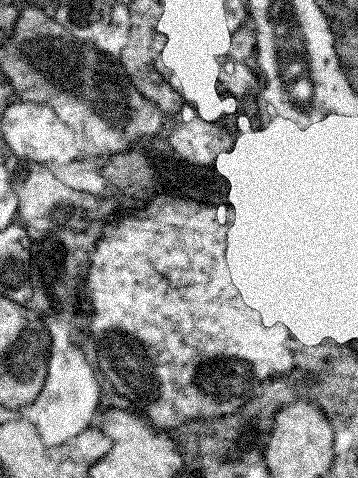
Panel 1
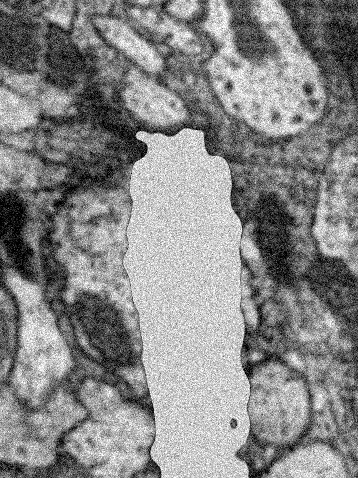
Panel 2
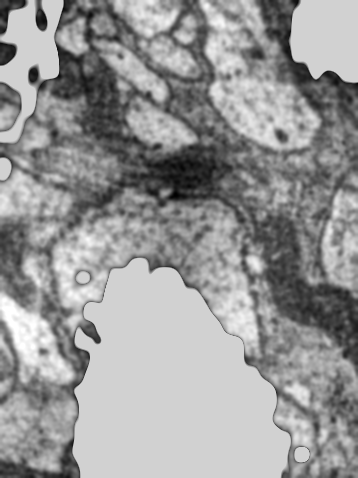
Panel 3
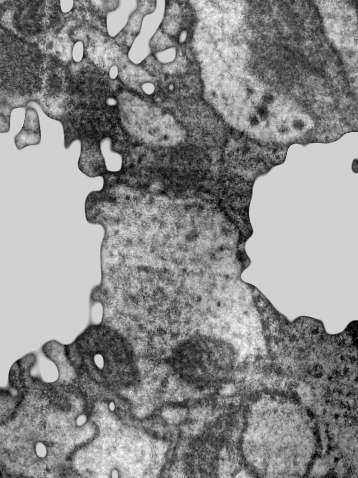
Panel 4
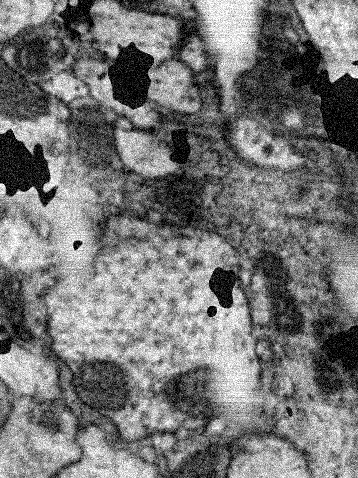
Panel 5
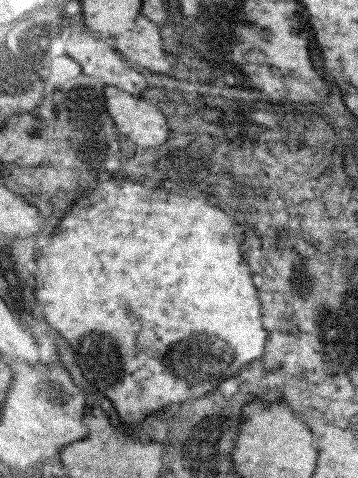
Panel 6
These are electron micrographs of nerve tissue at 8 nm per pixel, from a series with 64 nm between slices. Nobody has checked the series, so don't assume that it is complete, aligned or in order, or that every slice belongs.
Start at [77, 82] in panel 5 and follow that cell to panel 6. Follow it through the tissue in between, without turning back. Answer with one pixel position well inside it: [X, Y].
[58, 72]

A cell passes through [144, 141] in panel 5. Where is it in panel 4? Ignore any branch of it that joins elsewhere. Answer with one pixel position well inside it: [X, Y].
[145, 122]

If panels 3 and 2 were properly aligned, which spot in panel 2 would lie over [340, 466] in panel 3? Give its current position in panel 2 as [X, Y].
[332, 441]

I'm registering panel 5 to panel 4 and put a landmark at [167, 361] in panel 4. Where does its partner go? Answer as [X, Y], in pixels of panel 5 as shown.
[164, 390]

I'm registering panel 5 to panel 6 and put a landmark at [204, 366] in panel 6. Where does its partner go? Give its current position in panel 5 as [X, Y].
[197, 402]

